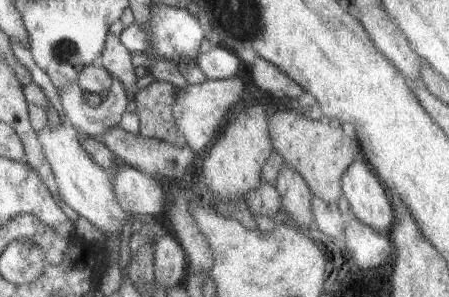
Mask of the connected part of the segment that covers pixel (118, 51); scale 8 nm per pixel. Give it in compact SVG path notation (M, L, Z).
M107 35L98 64L120 80L127 91L131 91L133 95L138 92L137 79L141 72L133 66L133 53L122 45L117 35Z

